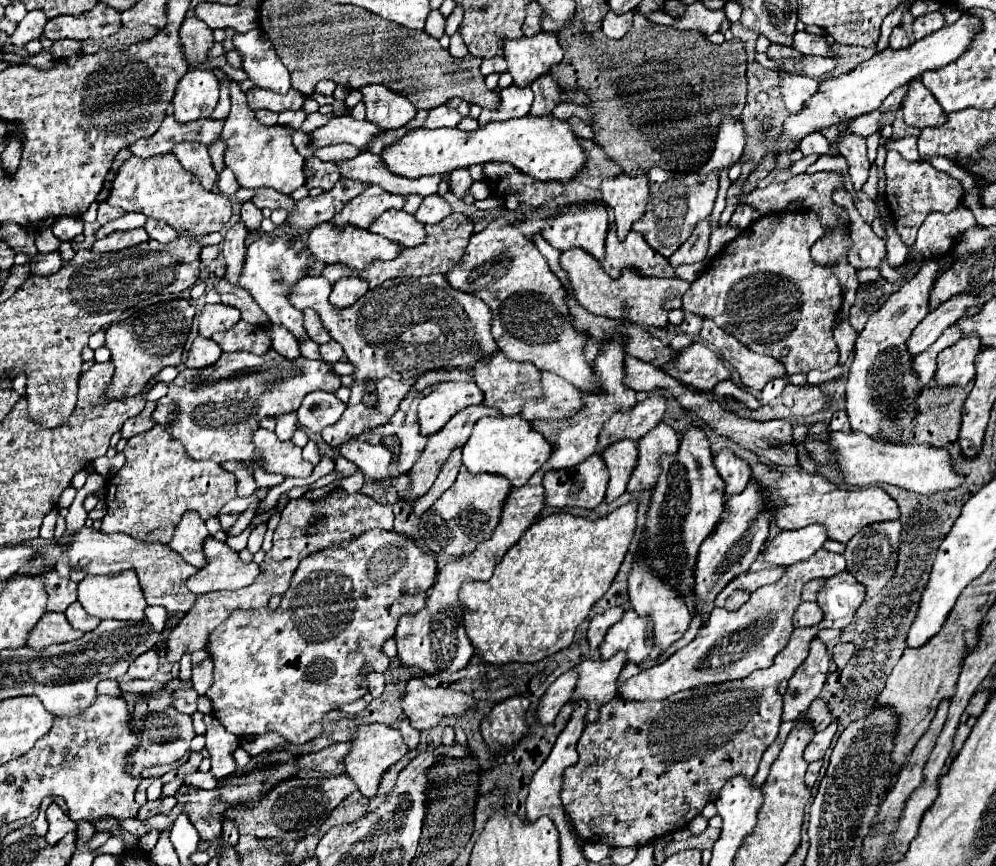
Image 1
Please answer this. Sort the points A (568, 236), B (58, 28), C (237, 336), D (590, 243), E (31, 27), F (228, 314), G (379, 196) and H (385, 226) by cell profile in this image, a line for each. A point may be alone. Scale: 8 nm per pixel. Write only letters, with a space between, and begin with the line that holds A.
A D
B
C
E
F
G
H

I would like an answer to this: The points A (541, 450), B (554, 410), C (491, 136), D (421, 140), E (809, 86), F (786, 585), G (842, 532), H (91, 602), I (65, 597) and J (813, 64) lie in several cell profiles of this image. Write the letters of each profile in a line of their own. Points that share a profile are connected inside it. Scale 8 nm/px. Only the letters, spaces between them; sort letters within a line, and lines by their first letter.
A
B
C D
E
F
G
H
I
J

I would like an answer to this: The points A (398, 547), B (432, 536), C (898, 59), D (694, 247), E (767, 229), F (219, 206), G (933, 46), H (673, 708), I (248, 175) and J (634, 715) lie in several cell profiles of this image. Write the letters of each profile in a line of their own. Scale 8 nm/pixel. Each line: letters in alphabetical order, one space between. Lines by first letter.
A
B
C G
D
E
F
H J
I

